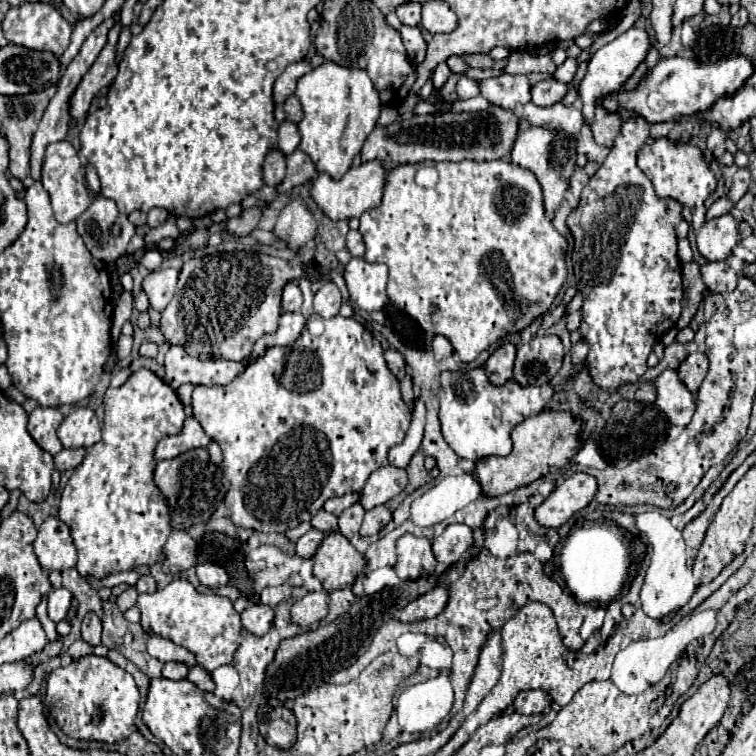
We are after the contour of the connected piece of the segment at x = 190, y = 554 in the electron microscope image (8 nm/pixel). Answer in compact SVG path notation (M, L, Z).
M172 531L168 537L164 549L166 549L166 559L162 563L162 569L166 573L180 573L196 565L196 547L198 543L186 533L186 531Z

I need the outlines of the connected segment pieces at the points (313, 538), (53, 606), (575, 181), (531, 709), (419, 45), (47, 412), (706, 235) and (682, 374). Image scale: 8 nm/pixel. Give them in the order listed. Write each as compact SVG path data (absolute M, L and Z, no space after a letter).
M310 529L306 535L302 535L302 537L298 539L298 543L296 543L296 553L298 553L300 557L312 557L312 555L316 553L316 549L320 547L320 543L322 543L324 537L326 537L324 531L320 531L320 529Z
M64 587L52 589L48 593L48 617L54 623L60 623L66 617L66 613L68 613L70 601L72 601L72 595L70 595L68 589L64 589Z
M574 167L574 175L570 177L570 189L572 189L572 193L574 193L574 197L578 199L580 197L580 191L584 189L584 185L586 185L586 181L588 181L588 175L586 175L586 171L582 169L582 167Z
M528 689L520 691L520 695L514 701L514 709L522 715L534 715L544 713L552 703L552 697L542 689Z
M402 25L400 27L400 35L402 35L402 41L404 41L404 47L406 47L410 63L414 67L420 65L424 61L424 55L426 55L426 43L424 43L424 37L422 37L420 29Z
M36 407L30 413L28 433L50 455L56 455L56 453L60 453L64 449L64 445L60 443L60 439L56 435L62 419L64 417L56 407Z
M730 213L702 225L696 237L698 251L708 261L724 261L738 243L738 223Z
M702 351L690 353L690 355L682 361L682 365L680 365L680 369L678 369L680 381L682 381L692 393L700 387L700 383L702 383L704 377L706 377L706 373L708 373L708 357L706 357L706 353L702 353Z

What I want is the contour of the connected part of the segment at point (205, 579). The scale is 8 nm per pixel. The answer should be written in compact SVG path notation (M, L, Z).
M214 563L196 565L196 575L198 575L200 583L204 587L210 587L210 589L216 589L216 587L222 587L228 583L228 573Z

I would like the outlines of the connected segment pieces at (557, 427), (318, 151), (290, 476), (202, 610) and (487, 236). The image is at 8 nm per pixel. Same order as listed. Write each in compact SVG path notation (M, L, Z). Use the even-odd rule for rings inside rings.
M542 411L538 415L532 415L518 423L512 431L512 441L514 449L506 457L484 457L476 461L476 467L472 475L482 487L484 497L498 497L504 493L512 493L520 487L530 485L532 481L558 471L564 467L570 457L580 449L578 441L578 431L580 431L580 421L574 421L570 413L560 413L560 411Z
M324 61L320 67L300 77L296 97L304 109L304 119L298 123L302 137L300 149L310 155L318 171L328 173L334 179L342 177L350 169L354 155L360 153L364 139L374 129L382 111L380 93L368 71L348 69L334 61Z
M318 313L308 317L302 335L292 345L268 347L266 353L262 357L258 357L252 365L248 365L246 371L240 373L230 385L222 385L222 387L218 387L218 385L216 387L198 385L198 387L194 387L192 409L194 409L194 417L200 421L206 435L212 437L224 453L224 463L222 463L224 465L224 477L230 481L230 489L224 497L224 501L230 509L228 517L238 527L254 529L254 531L262 531L262 533L284 533L286 529L296 527L302 521L312 519L318 513L318 509L322 509L326 499L338 497L338 495L344 495L344 493L362 491L362 487L364 487L366 479L370 477L370 473L374 469L380 469L380 467L388 465L388 449L402 443L402 439L404 439L404 435L410 427L410 419L412 419L410 407L400 397L400 383L390 373L390 369L384 361L384 349L370 335L370 331L364 325L360 325L358 321L354 321L352 317L346 319L342 315L336 315L336 317L330 317L330 319L324 319ZM308 461L312 463L314 471L308 471Z
M174 579L152 595L138 595L136 607L142 611L140 625L146 635L158 635L188 649L206 671L232 663L234 651L242 641L240 615L234 611L232 601L216 593L198 593L186 579Z
M496 159L496 161L438 161L438 163L414 163L414 165L400 165L396 169L390 171L390 177L386 179L386 189L384 189L384 197L382 197L382 205L376 209L368 209L362 217L360 217L360 229L358 229L364 237L366 243L366 255L364 259L368 259L368 263L384 263L390 269L388 275L388 297L390 301L400 307L402 311L406 311L410 317L414 317L420 327L424 331L430 333L438 333L444 335L448 341L452 341L454 351L460 355L462 363L470 363L474 361L484 349L492 347L494 343L498 343L500 339L508 337L508 335L516 335L522 329L526 329L528 325L532 325L532 321L538 315L548 313L548 309L552 307L558 291L562 289L566 277L568 277L568 269L566 269L566 251L568 251L568 241L566 237L562 237L552 221L546 217L546 209L544 209L544 193L542 187L538 183L538 179L534 177L534 173L530 173L528 169L510 163L508 159ZM424 165L432 165L436 167L440 179L434 187L426 189L416 185L414 175L418 169L422 169Z

